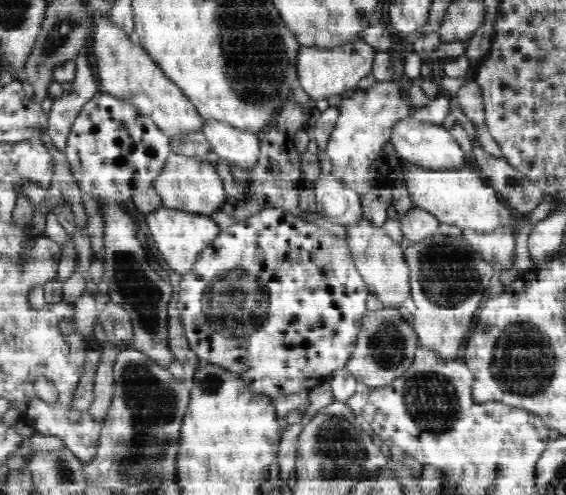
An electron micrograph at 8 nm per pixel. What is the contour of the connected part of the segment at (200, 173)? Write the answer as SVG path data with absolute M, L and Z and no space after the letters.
M171 152L162 171L153 181L153 186L160 195L164 207L185 210L188 213L211 214L225 201L226 191L222 181L214 163L205 158L188 157Z

